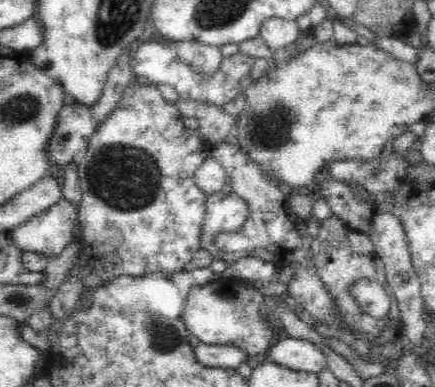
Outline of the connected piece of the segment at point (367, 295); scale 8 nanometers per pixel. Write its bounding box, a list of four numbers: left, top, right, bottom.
[348,278,389,318]

